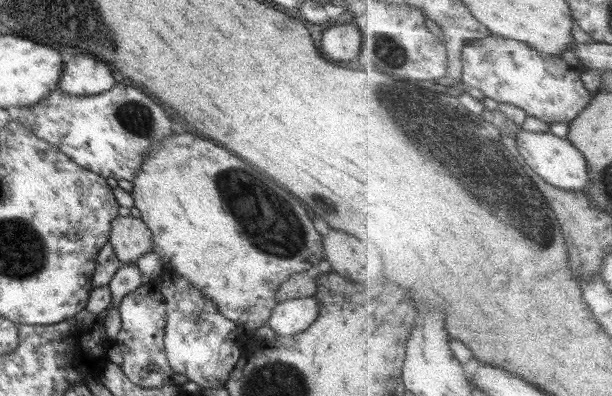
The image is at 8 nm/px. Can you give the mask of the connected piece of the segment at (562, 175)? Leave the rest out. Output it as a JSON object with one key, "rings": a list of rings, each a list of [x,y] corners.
{"rings":[[[522,129],[519,134],[519,149],[527,159],[527,163],[548,183],[560,189],[570,189],[570,191],[578,191],[590,185],[590,163],[583,151],[569,138],[558,137],[551,132],[532,133],[532,131]]]}

